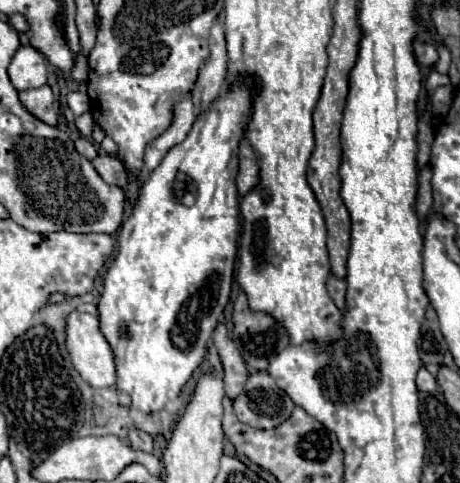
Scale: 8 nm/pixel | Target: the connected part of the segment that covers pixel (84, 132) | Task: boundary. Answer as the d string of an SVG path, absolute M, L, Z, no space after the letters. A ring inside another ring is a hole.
M91 112L81 114L81 116L75 120L75 124L77 124L81 136L91 136L91 132L93 132L93 116L91 116Z

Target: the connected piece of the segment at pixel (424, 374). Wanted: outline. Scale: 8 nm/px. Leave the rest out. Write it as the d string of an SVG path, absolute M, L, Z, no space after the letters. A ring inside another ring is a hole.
M421 368L421 370L417 372L417 388L419 388L421 392L435 392L439 386L437 386L437 380L435 380L425 368Z

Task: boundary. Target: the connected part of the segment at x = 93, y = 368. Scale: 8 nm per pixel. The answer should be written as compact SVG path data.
M71 312L67 316L67 350L71 354L75 370L87 380L93 388L111 388L117 382L115 372L115 356L105 340L105 336L99 330L99 318L85 312Z

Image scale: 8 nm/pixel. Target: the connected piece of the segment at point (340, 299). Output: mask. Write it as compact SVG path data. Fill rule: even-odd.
M331 276L331 278L329 278L329 282L327 282L327 290L329 290L329 296L335 300L337 308L339 308L341 312L345 312L345 310L347 310L347 304L345 304L347 284L345 284L343 280L339 280L339 278Z

